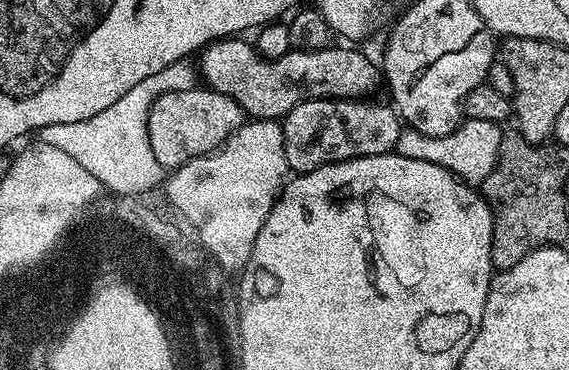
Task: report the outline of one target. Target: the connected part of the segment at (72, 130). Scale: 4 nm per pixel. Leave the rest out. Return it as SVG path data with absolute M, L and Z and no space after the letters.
M183 60L176 64L168 64L168 68L160 68L160 72L140 80L140 84L135 84L129 92L124 92L124 96L120 96L116 104L104 108L104 112L96 112L96 116L88 116L88 120L76 120L76 124L45 126L40 131L40 141L44 144L52 144L52 148L60 148L60 152L72 156L76 164L83 165L85 170L92 172L92 176L96 176L99 187L106 189L107 186L111 190L109 191L111 195L141 196L140 194L145 190L154 190L157 186L159 189L168 174L166 167L162 166L160 160L156 160L156 155L152 153L152 144L148 144L148 112L161 94L193 90L195 86L196 66L193 61Z

